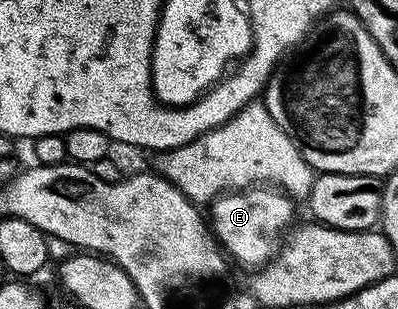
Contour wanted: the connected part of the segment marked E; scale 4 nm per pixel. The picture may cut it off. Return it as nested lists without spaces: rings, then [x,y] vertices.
[[[251,187],[222,194],[209,206],[208,221],[219,246],[231,258],[234,256],[242,265],[262,267],[274,257],[284,234],[295,224],[294,208],[295,202],[277,187]]]

